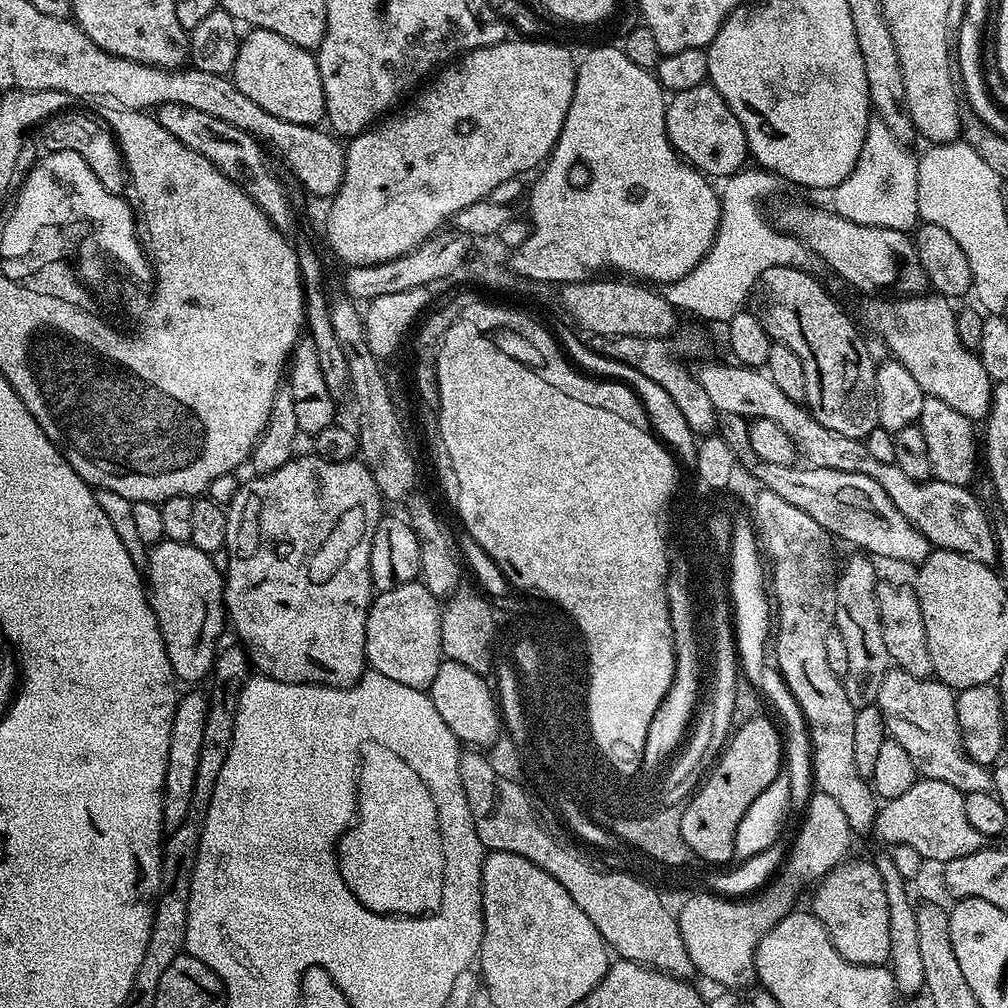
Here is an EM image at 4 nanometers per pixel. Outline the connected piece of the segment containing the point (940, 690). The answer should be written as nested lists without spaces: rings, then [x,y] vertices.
[[[890,670],[882,682],[882,690],[878,690],[875,705],[884,715],[884,727],[887,735],[896,740],[898,746],[902,746],[902,750],[906,750],[906,754],[910,754],[910,762],[914,762],[917,773],[923,779],[950,782],[950,786],[954,786],[959,792],[965,794],[987,792],[992,788],[992,774],[985,765],[974,762],[964,751],[956,714],[956,697],[957,693],[953,688],[948,684],[943,684],[941,680]]]

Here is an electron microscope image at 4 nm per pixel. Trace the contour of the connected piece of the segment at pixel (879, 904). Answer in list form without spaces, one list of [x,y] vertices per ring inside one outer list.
[[[856,860],[853,864],[843,862],[815,885],[816,897],[810,905],[811,911],[820,919],[830,934],[838,954],[855,964],[883,965],[890,954],[890,910],[886,902],[886,886],[878,874],[875,863]]]

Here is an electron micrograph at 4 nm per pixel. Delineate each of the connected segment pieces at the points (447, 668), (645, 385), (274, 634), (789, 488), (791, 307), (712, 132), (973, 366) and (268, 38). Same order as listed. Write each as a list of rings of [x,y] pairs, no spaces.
[[[442,659],[432,684],[426,689],[442,722],[450,726],[461,745],[471,746],[476,750],[487,749],[487,744],[494,743],[500,732],[502,736],[501,709],[493,689],[488,689],[484,679],[481,673],[470,670],[470,666],[462,666],[462,662]]]
[[[571,327],[568,328],[564,328],[561,332],[558,332],[558,343],[564,349],[565,356],[585,373],[599,374],[601,377],[611,378],[619,383],[627,384],[639,396],[640,402],[644,406],[644,412],[648,415],[648,423],[651,431],[671,449],[676,460],[681,465],[695,465],[698,436],[697,433],[692,431],[690,422],[686,422],[686,418],[682,418],[682,410],[678,410],[678,405],[674,403],[674,398],[670,398],[670,394],[666,394],[666,390],[662,390],[662,386],[658,386],[658,382],[650,382],[650,378],[646,378],[646,374],[642,374],[638,370],[634,370],[630,366],[626,366],[622,362],[612,359],[607,354],[601,354],[599,356],[598,353],[591,352],[575,336],[577,333]]]
[[[303,454],[297,455],[290,462],[286,462],[286,466],[282,466],[278,470],[274,470],[270,474],[265,476],[252,476],[245,479],[240,485],[238,494],[234,494],[232,501],[226,505],[226,511],[228,517],[226,518],[226,542],[224,543],[223,551],[228,552],[228,569],[223,569],[222,575],[224,578],[224,607],[226,609],[227,619],[230,621],[230,628],[236,631],[235,639],[239,641],[245,652],[248,653],[248,658],[251,667],[255,669],[261,676],[269,676],[274,678],[278,682],[290,682],[291,684],[325,684],[331,688],[349,688],[351,684],[357,684],[361,676],[366,671],[366,661],[364,654],[364,639],[366,638],[366,624],[368,610],[372,605],[374,599],[374,589],[372,586],[372,575],[370,574],[370,542],[374,538],[374,530],[378,526],[382,515],[382,497],[378,486],[374,482],[374,478],[370,474],[370,470],[365,466],[364,461],[359,458],[353,458],[350,460],[324,460],[322,457],[309,454],[309,456],[303,456]]]
[[[742,446],[739,454],[735,454],[737,465],[744,471],[748,470],[752,477],[756,478],[765,490],[777,494],[792,506],[806,511],[810,518],[814,518],[816,522],[827,532],[831,533],[837,539],[842,538],[844,541],[858,547],[863,553],[877,558],[888,558],[896,562],[906,562],[919,566],[932,551],[931,544],[925,536],[913,526],[911,522],[897,507],[894,506],[889,496],[885,494],[882,486],[874,478],[869,478],[864,474],[854,472],[844,472],[840,470],[832,470],[832,468],[820,468],[799,465],[781,466],[772,462],[762,462],[757,460],[752,454],[750,446]]]
[[[770,266],[770,270],[765,270],[758,278],[758,282],[754,282],[752,292],[748,295],[746,308],[754,318],[758,318],[758,322],[762,322],[762,330],[766,330],[769,340],[790,346],[790,350],[794,350],[794,354],[798,354],[798,358],[802,361],[802,370],[806,374],[806,407],[812,416],[829,430],[837,431],[838,434],[845,435],[847,438],[864,440],[878,426],[878,398],[876,397],[876,370],[878,365],[870,360],[867,339],[864,336],[860,337],[855,322],[840,309],[839,302],[810,273],[811,271],[792,266]]]
[[[705,82],[675,93],[667,101],[664,117],[666,134],[672,147],[683,156],[692,167],[709,178],[733,176],[749,163],[748,143],[742,130],[742,122],[734,118],[734,110],[726,106],[722,94]]]
[[[932,292],[892,298],[896,300],[880,299],[884,298],[871,299],[874,301],[865,306],[862,316],[867,326],[876,330],[875,335],[887,344],[891,357],[902,362],[902,366],[905,366],[917,381],[918,386],[922,387],[925,395],[941,399],[942,402],[954,407],[954,410],[966,415],[973,422],[983,421],[992,405],[994,382],[986,374],[979,355],[963,346],[962,340],[958,338],[956,312],[950,306],[951,301],[947,297]]]
[[[252,28],[249,33],[249,36],[245,35],[241,39],[240,49],[230,73],[231,79],[236,81],[238,90],[242,90],[246,98],[258,102],[258,106],[262,106],[266,114],[274,114],[274,118],[282,118],[295,124],[319,125],[325,119],[324,91],[315,55],[309,49],[282,38],[282,34],[274,34],[265,28]]]

